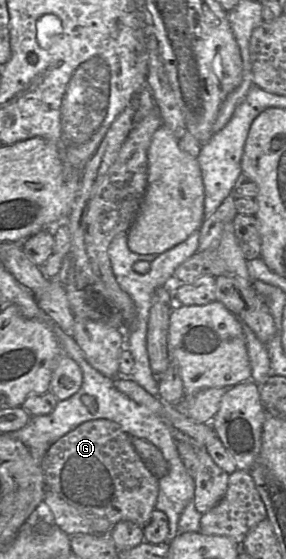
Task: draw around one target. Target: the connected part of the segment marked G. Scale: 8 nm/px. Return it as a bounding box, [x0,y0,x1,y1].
[42,419,159,535]

